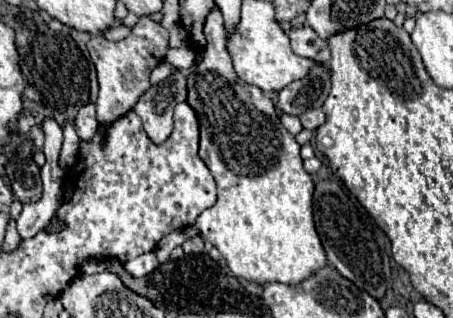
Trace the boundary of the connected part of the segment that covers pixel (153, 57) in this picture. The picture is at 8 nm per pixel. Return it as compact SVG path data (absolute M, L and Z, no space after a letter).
M141 16L137 24L131 28L129 36L119 42L109 42L103 36L93 36L87 42L87 50L91 54L99 80L99 96L95 104L97 104L97 120L101 126L115 122L115 118L131 110L139 100L139 96L151 86L149 74L159 62L163 62L167 52L167 42L169 42L168 31L159 22L153 22L149 16Z

